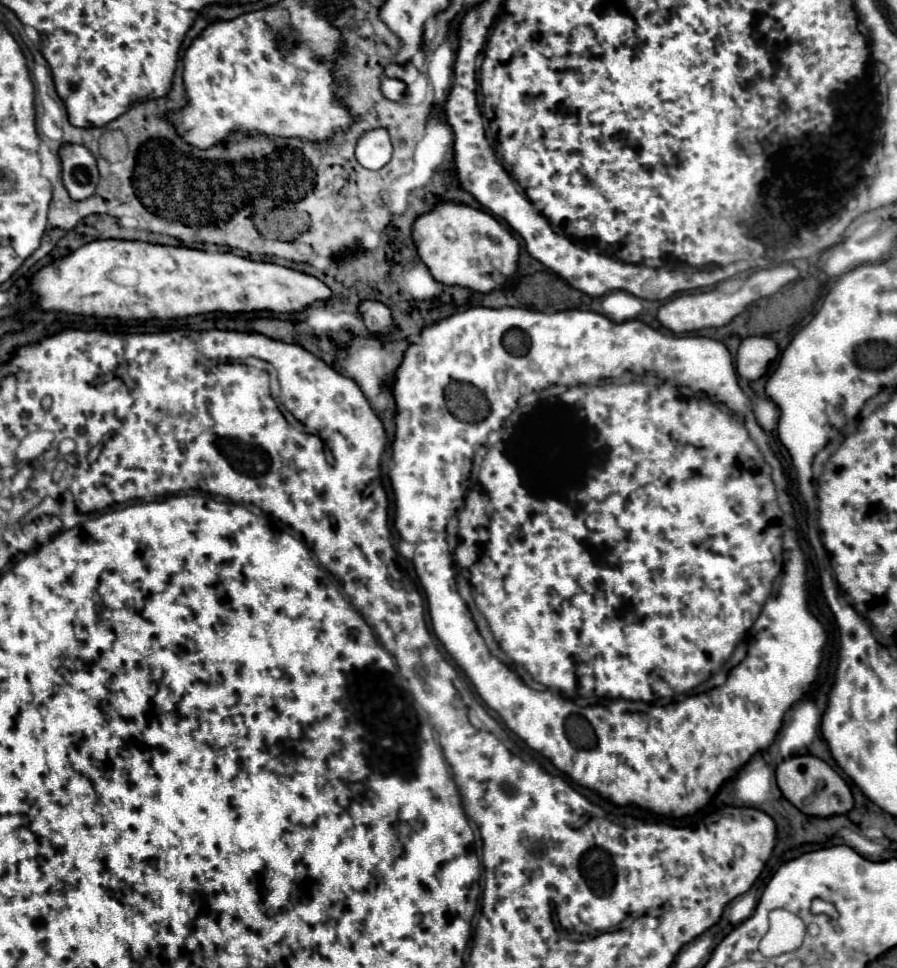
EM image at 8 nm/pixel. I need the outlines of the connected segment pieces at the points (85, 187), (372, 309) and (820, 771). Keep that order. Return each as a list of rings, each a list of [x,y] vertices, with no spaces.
[[[62,145],[62,181],[74,201],[90,197],[98,185],[98,169],[94,155],[84,145]]]
[[[362,301],[360,303],[360,313],[362,313],[362,321],[366,323],[366,327],[372,333],[388,335],[394,329],[392,309],[386,307],[384,303],[378,303],[378,301]]]
[[[794,755],[778,763],[776,779],[782,795],[806,815],[814,817],[832,817],[844,815],[852,809],[852,793],[846,781],[822,759],[812,755]]]

